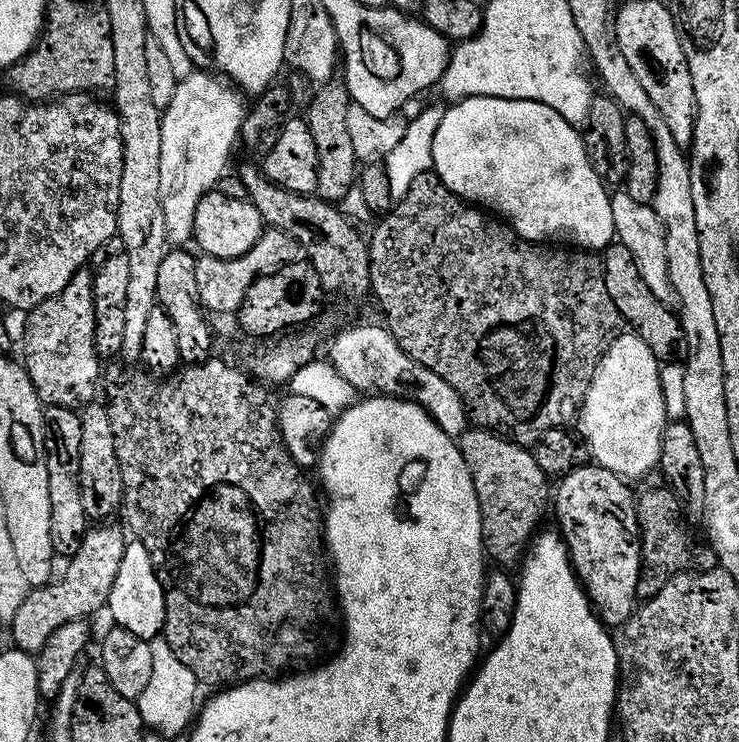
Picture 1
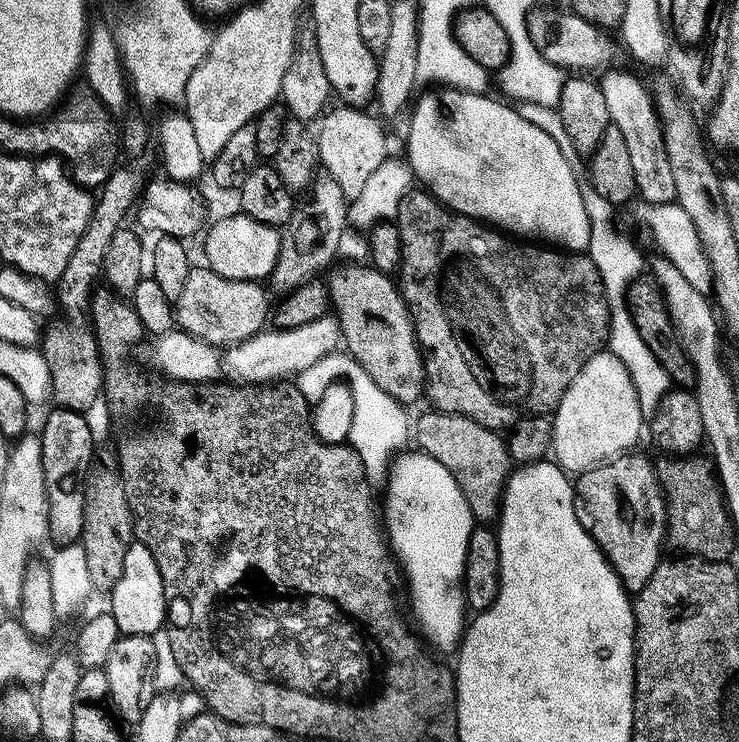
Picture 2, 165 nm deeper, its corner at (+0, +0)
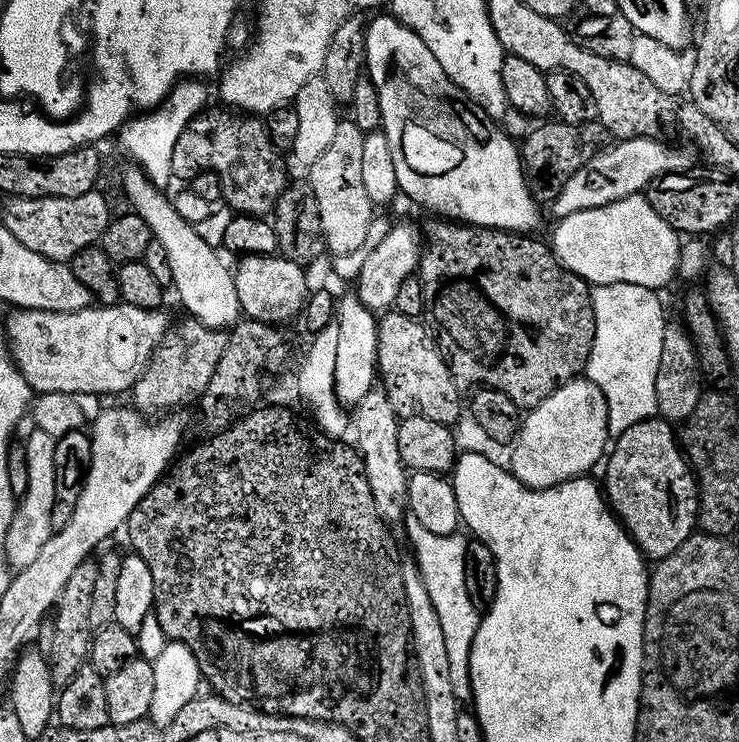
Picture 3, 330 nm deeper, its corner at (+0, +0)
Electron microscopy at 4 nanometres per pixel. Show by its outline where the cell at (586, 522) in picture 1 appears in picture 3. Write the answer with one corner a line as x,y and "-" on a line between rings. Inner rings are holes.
651,418
630,426
620,436
615,437
603,468
602,491
608,507
623,524
624,531
636,543
636,548
645,561
655,562
674,554
674,550
678,550
682,542
686,542
694,535
694,529
698,524
700,495
696,492
695,475
684,459
683,452
680,451
677,429
669,421

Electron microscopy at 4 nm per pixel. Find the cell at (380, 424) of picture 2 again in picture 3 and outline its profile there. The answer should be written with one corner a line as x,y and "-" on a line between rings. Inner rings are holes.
411,514
404,516
402,528
404,528
404,536
408,539
409,546
412,547
411,559
416,561
421,580
425,583
434,611
438,614
439,625
442,626
454,698
459,702
471,701
470,646
474,642
474,634
478,634
482,612
474,606
474,602
470,602
470,594
466,594
466,562
464,559
468,549
468,540
460,537
459,531
450,534
434,534
434,530
426,530
426,526
422,526
422,522
418,522
418,518

